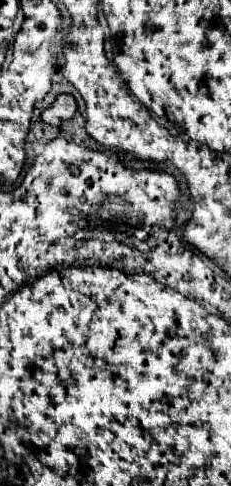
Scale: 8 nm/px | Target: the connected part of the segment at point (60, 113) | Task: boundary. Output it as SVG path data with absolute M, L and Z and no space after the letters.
M59 94L55 98L55 102L43 110L41 118L43 122L51 124L51 126L61 126L65 120L69 120L73 114L77 112L77 104L75 104L75 98L71 94Z

